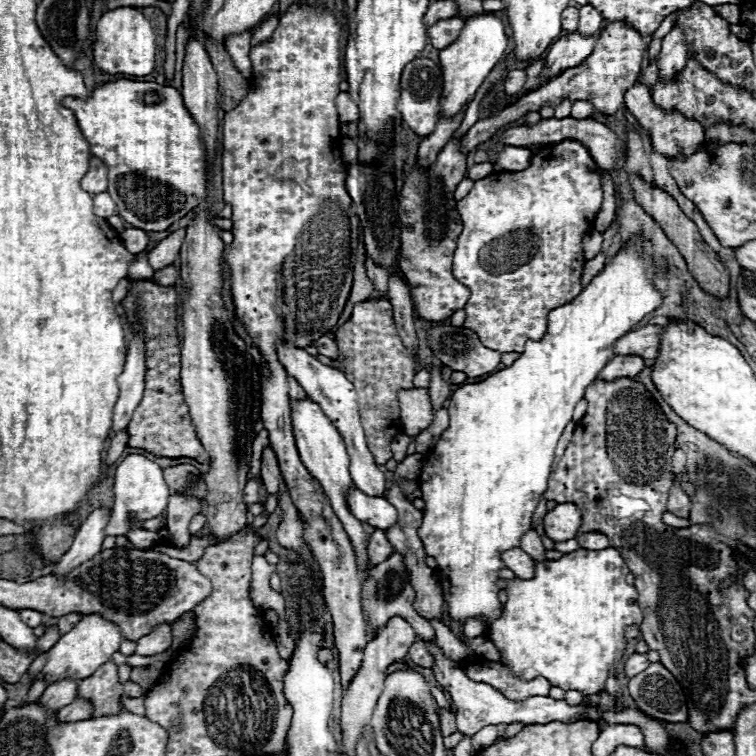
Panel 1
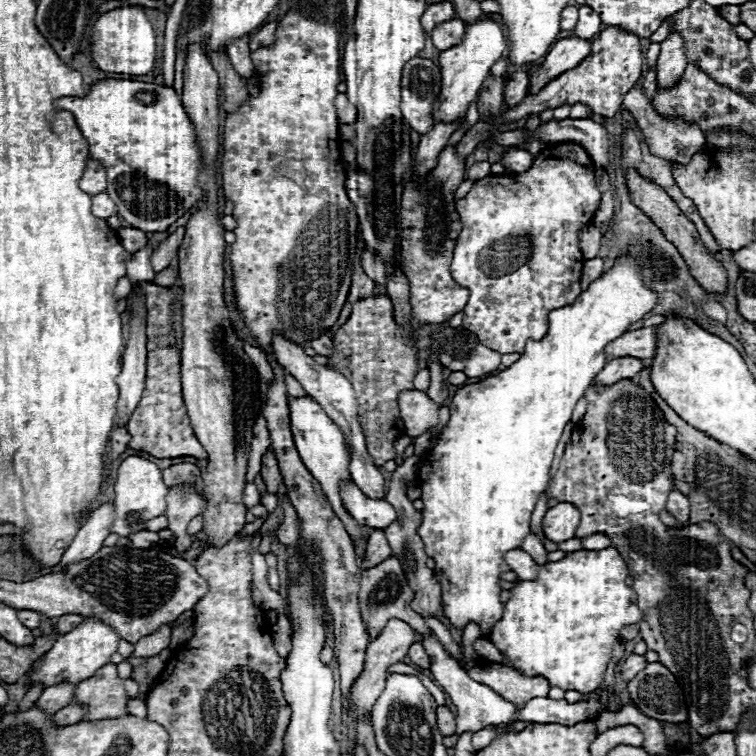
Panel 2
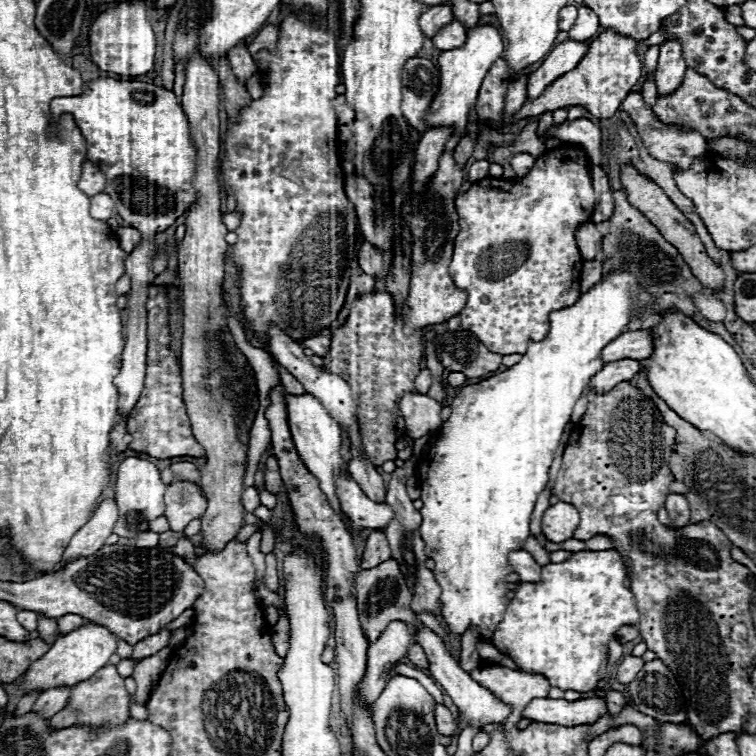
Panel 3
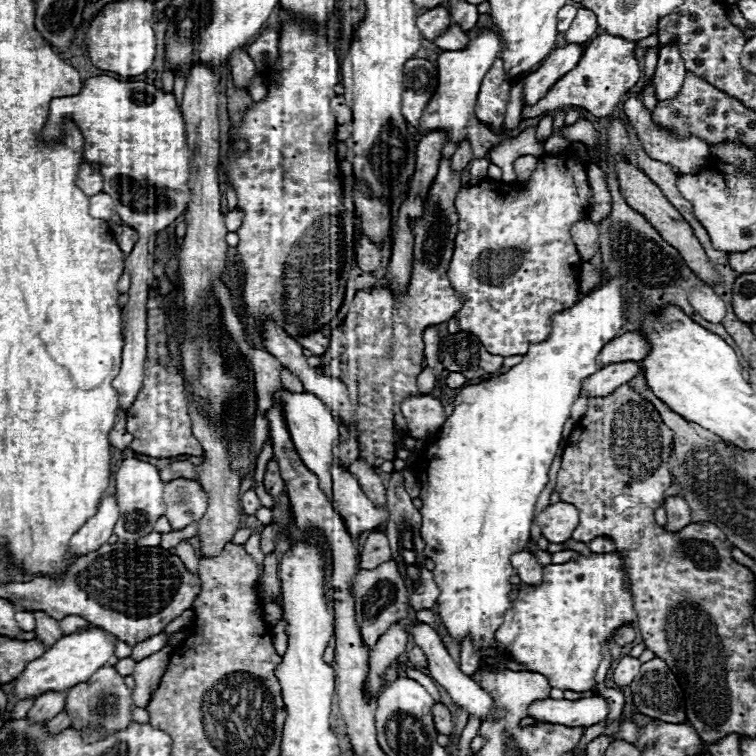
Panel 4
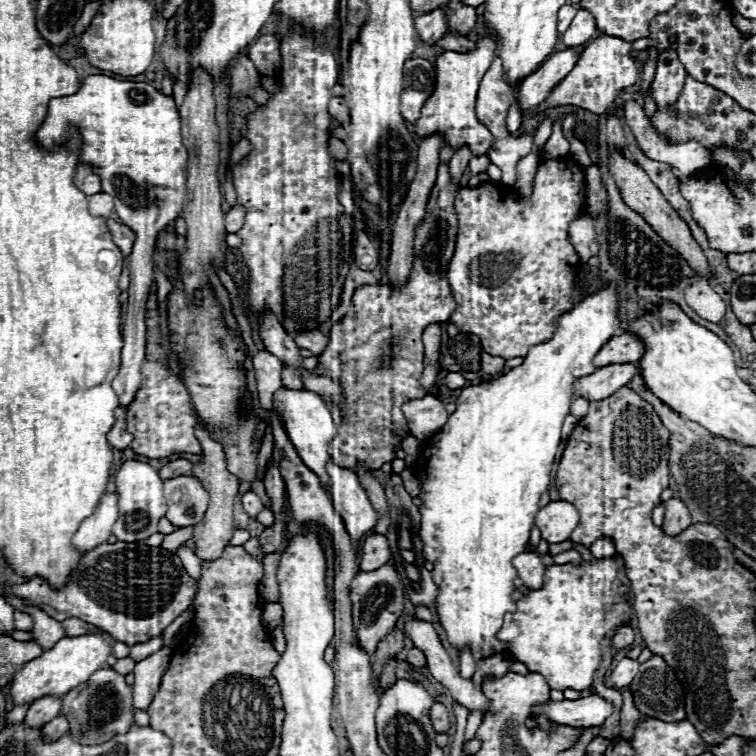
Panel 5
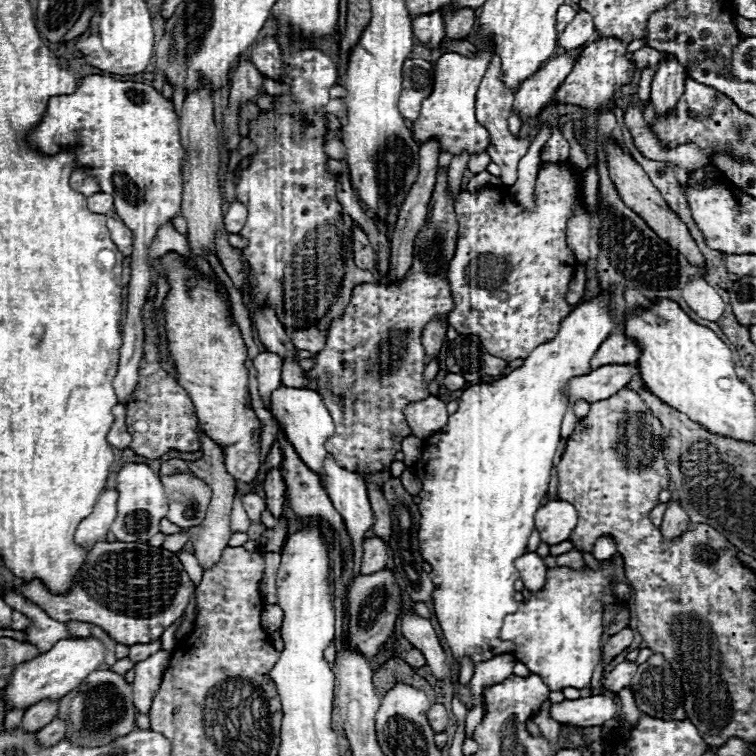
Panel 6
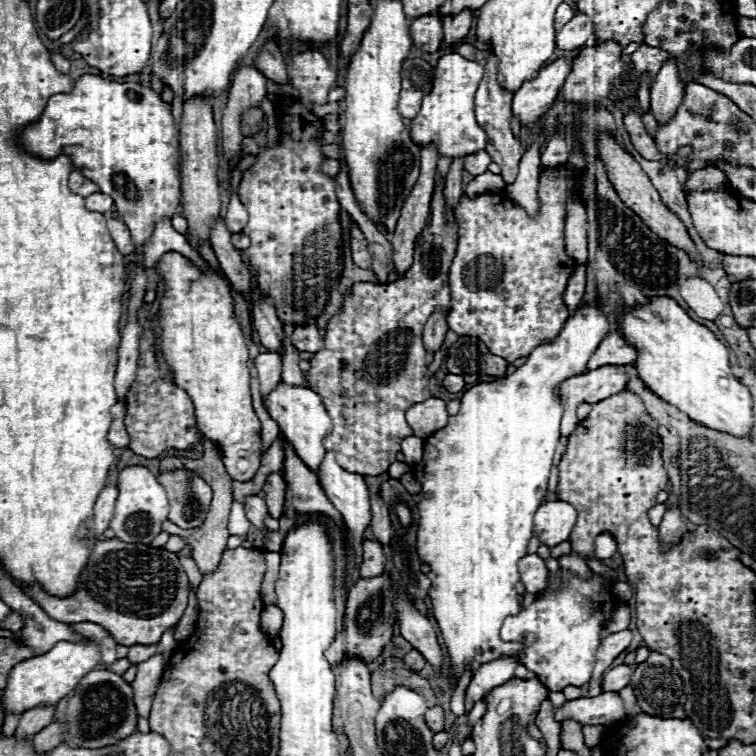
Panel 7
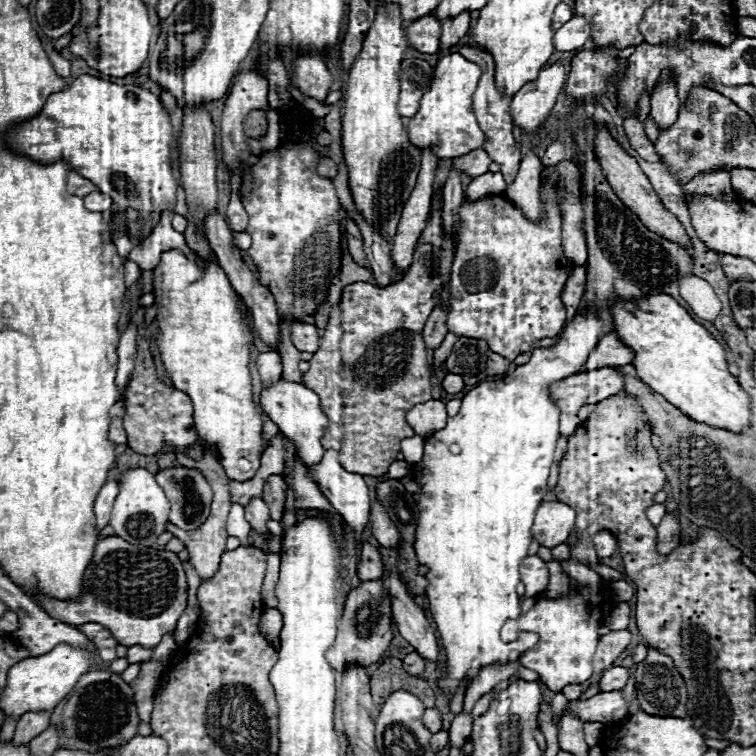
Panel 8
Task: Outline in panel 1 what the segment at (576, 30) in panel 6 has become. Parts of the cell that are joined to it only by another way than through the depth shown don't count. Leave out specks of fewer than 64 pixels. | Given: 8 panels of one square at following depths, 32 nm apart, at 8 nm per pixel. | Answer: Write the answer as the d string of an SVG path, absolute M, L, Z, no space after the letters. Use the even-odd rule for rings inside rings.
M586 4L586 6L580 8L580 24L578 24L580 34L596 34L596 32L600 32L602 22L604 22L604 18L594 6Z

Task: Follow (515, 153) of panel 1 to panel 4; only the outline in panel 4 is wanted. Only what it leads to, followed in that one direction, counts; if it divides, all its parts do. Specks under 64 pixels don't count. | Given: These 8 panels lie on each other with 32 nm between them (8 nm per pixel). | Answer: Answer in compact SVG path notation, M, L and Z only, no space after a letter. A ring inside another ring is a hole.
M530 154L518 156L518 158L514 160L514 170L516 170L516 174L518 174L518 182L526 182L526 178L530 178L530 174L534 172L536 162L538 162L538 158L536 158L536 156L530 156Z

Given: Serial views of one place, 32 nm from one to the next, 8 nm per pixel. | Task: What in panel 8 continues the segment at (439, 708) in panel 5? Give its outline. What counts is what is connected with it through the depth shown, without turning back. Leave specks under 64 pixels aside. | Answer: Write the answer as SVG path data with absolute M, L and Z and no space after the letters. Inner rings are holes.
M428 708L422 716L422 722L424 726L434 734L434 732L440 732L442 730L442 718L440 718L440 710L436 708Z

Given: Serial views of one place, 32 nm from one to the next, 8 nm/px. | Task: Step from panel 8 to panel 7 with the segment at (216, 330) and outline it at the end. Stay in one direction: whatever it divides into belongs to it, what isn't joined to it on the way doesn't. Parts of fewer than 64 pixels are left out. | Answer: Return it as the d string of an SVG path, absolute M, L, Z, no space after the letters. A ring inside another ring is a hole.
M166 252L160 258L158 276L164 280L166 286L164 298L160 302L160 326L162 326L160 346L168 366L174 372L174 382L182 390L186 390L188 396L192 398L196 408L198 430L204 438L210 438L222 450L226 472L238 482L248 482L260 468L262 440L260 440L260 420L252 408L250 396L250 372L246 366L248 346L242 328L234 316L230 288L216 270L200 272L188 258L184 258L178 252Z

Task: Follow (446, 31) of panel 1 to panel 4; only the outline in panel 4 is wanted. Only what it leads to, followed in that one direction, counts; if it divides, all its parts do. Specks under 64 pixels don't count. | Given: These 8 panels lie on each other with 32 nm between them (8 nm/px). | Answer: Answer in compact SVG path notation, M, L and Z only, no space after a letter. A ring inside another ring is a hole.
M458 24L448 26L448 28L434 40L434 44L436 44L438 48L442 48L442 50L462 50L462 48L466 46L466 42L468 42L468 36L466 36L466 32L464 32Z

